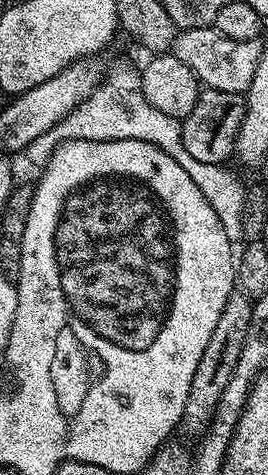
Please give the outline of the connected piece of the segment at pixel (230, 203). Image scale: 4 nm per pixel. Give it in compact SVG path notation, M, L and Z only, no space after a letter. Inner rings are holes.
M123 65L120 69L115 69L111 74L104 76L100 80L96 89L91 92L87 101L82 103L72 111L60 125L55 125L45 135L41 135L25 151L25 157L31 161L36 161L39 167L46 166L51 160L51 154L55 152L57 146L65 141L116 141L117 139L137 139L145 143L153 143L165 155L177 159L181 167L185 167L189 179L205 195L209 207L217 211L217 219L221 219L221 227L225 235L232 243L239 243L244 240L243 231L243 211L245 200L243 201L243 187L235 181L233 174L223 165L213 163L201 163L189 155L189 151L183 142L183 126L180 118L170 117L157 111L145 99L145 91L141 91L140 70L130 69Z

